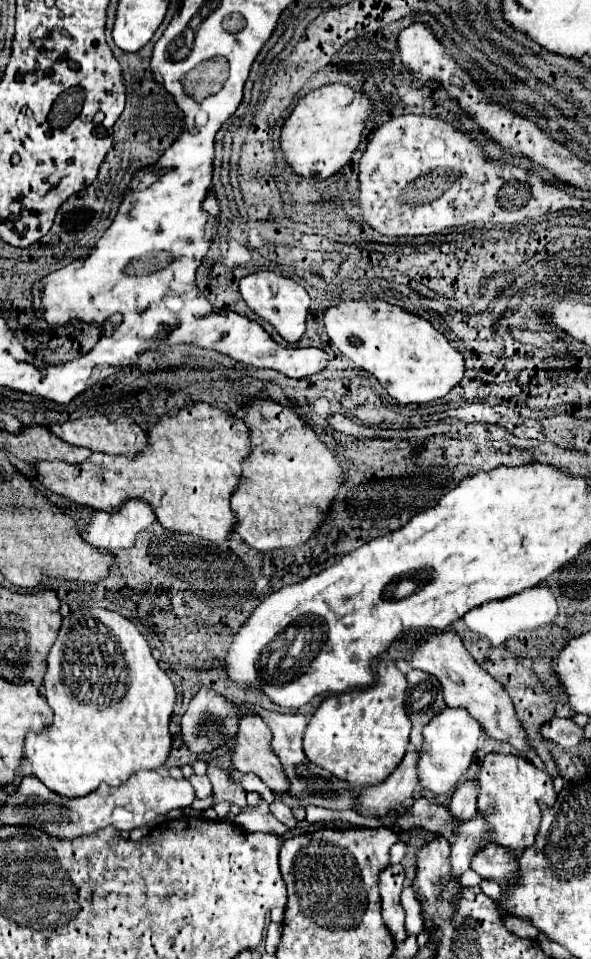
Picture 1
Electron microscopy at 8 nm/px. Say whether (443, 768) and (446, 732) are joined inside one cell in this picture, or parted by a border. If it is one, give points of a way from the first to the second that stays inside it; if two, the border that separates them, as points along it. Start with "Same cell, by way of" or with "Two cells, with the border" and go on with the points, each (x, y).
Same cell, by way of (446, 750)

